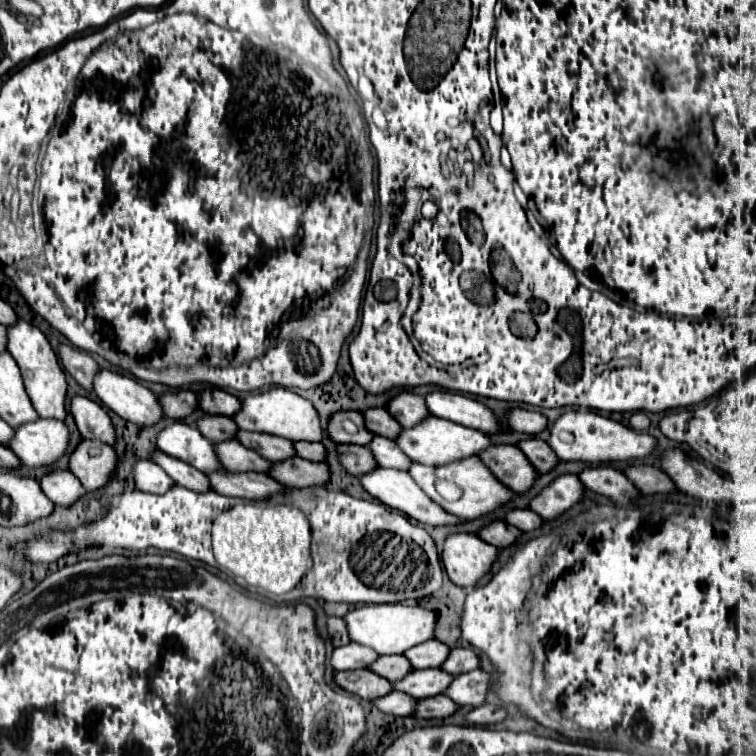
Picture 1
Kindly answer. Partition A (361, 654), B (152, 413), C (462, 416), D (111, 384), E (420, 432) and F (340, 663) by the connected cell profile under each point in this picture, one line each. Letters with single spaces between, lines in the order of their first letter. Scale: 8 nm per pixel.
A F
B D
C
E

